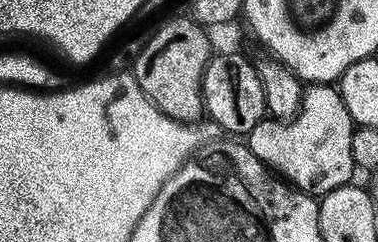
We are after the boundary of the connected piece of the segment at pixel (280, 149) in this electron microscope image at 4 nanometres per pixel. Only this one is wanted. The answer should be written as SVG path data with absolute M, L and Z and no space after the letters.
M315 83L304 90L299 112L290 121L280 124L275 137L276 145L269 149L260 150L260 160L270 168L279 171L283 168L282 176L296 188L304 191L319 187L322 192L335 189L337 186L348 184L354 177L355 160L352 149L352 137L355 124L351 120L348 108L341 99L338 90L327 83Z

